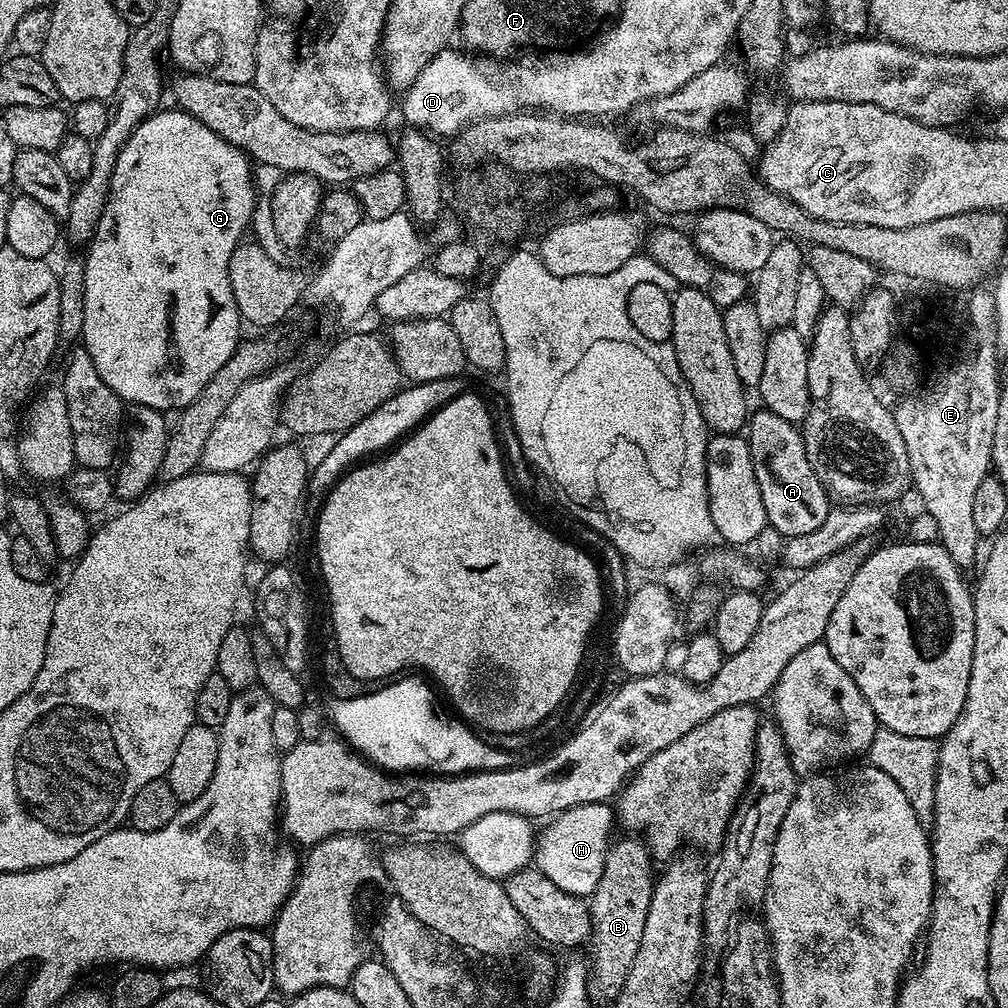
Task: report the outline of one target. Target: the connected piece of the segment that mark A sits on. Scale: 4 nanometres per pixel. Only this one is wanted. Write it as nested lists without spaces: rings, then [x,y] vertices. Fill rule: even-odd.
[[[767,410],[753,411],[746,425],[746,439],[750,446],[750,458],[754,462],[754,474],[758,478],[758,490],[762,490],[762,506],[766,506],[769,525],[781,532],[781,537],[810,534],[826,522],[830,507],[828,491],[822,486],[810,458],[806,458],[806,446],[801,429],[786,418]]]

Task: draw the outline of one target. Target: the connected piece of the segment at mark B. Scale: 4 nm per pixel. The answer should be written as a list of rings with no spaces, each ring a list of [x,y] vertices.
[[[643,839],[620,840],[611,845],[606,854],[606,866],[602,866],[602,879],[590,897],[592,914],[592,972],[587,977],[588,999],[593,1005],[611,1005],[618,998],[626,978],[630,974],[630,966],[634,966],[634,954],[638,954],[638,946],[642,943],[642,930],[646,927],[646,914],[650,910],[650,898],[654,887],[654,872],[652,876],[654,857],[648,850]]]

